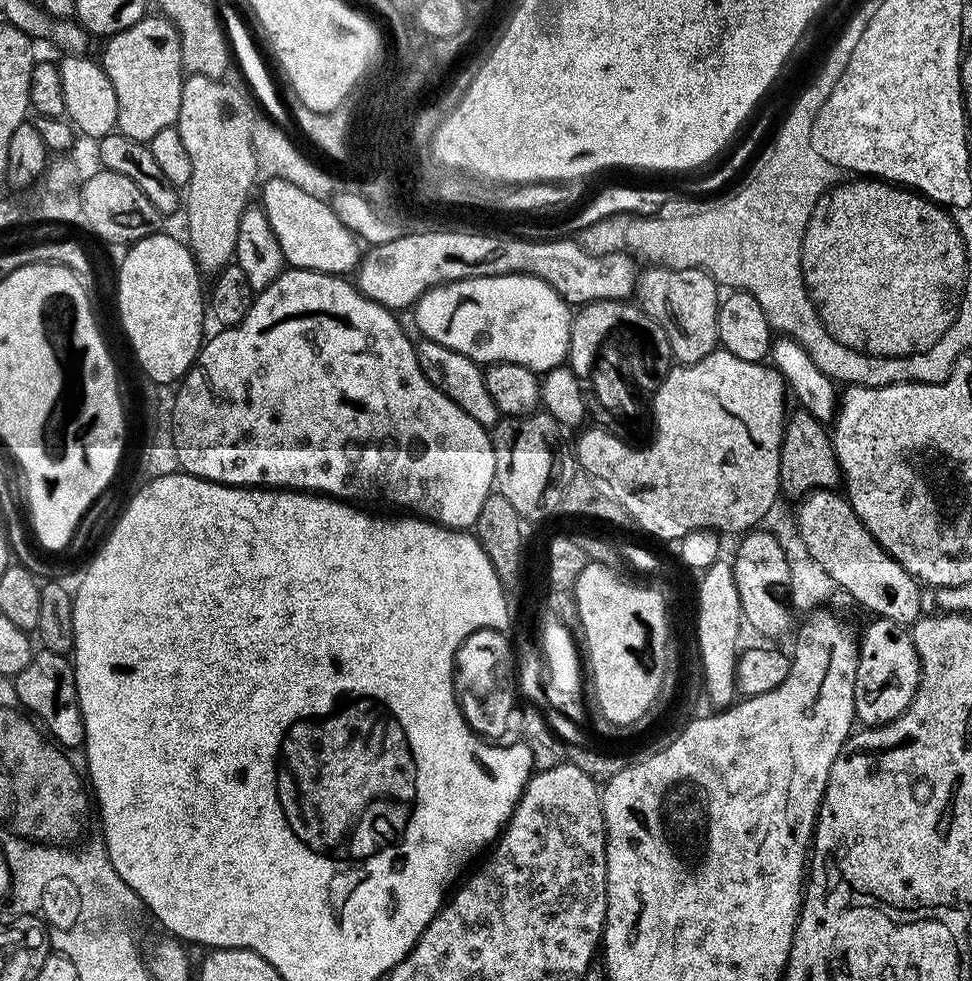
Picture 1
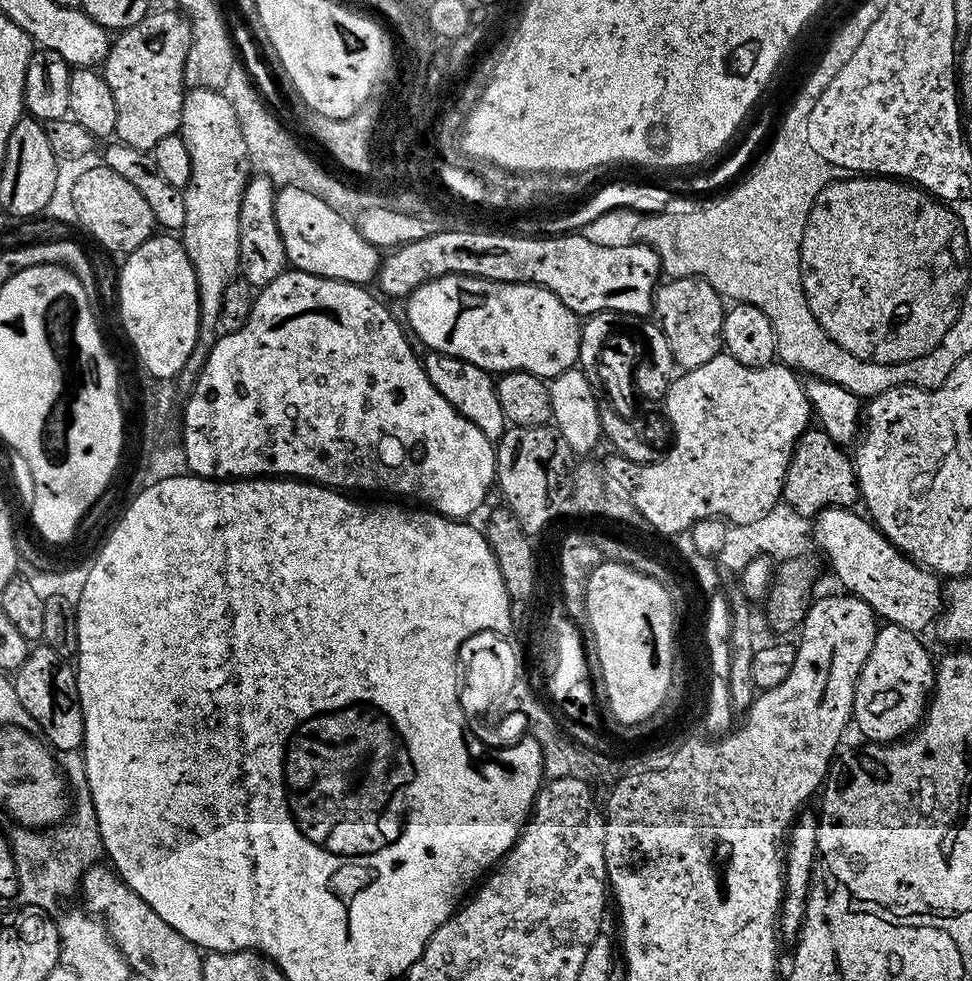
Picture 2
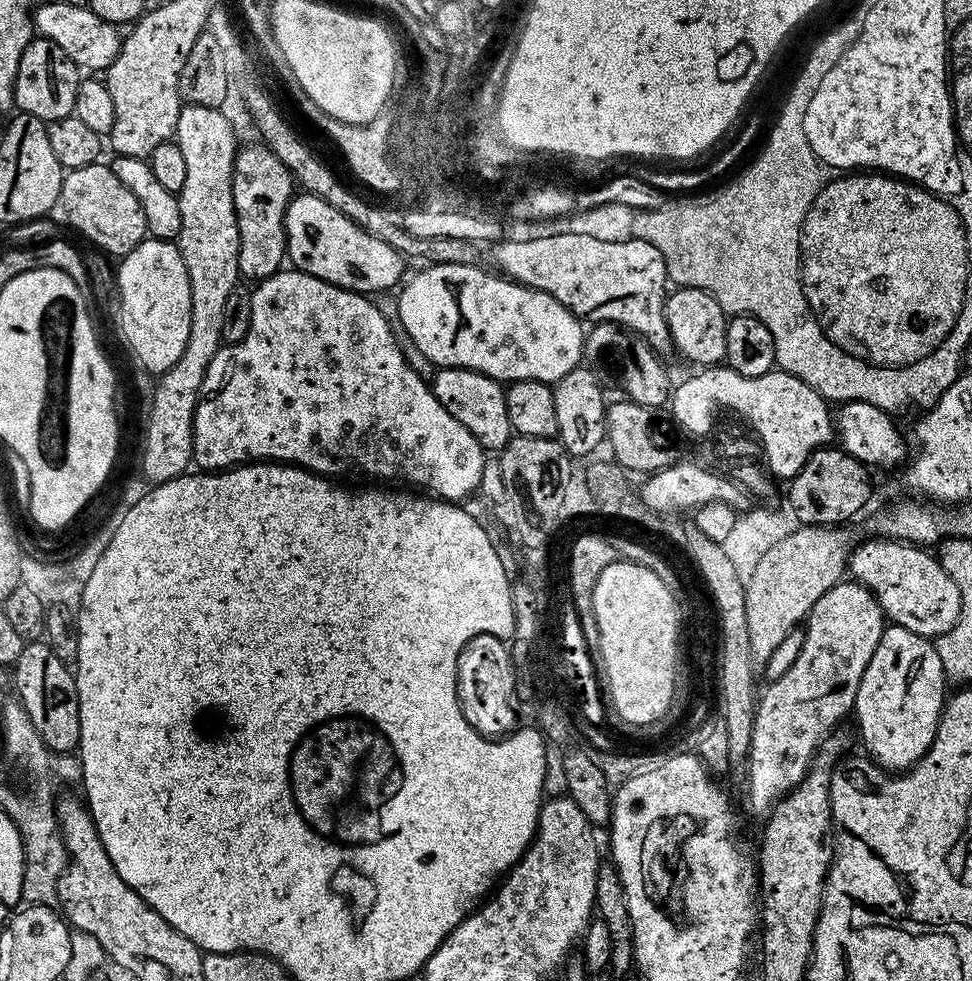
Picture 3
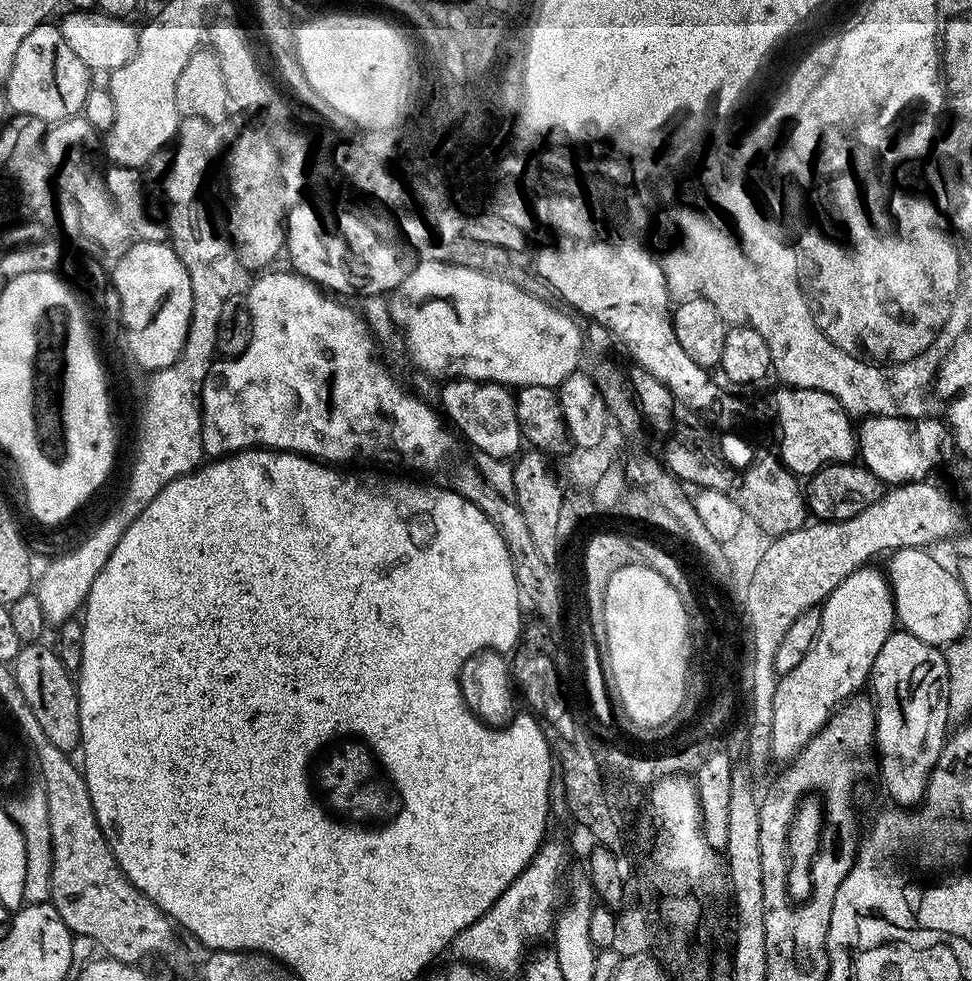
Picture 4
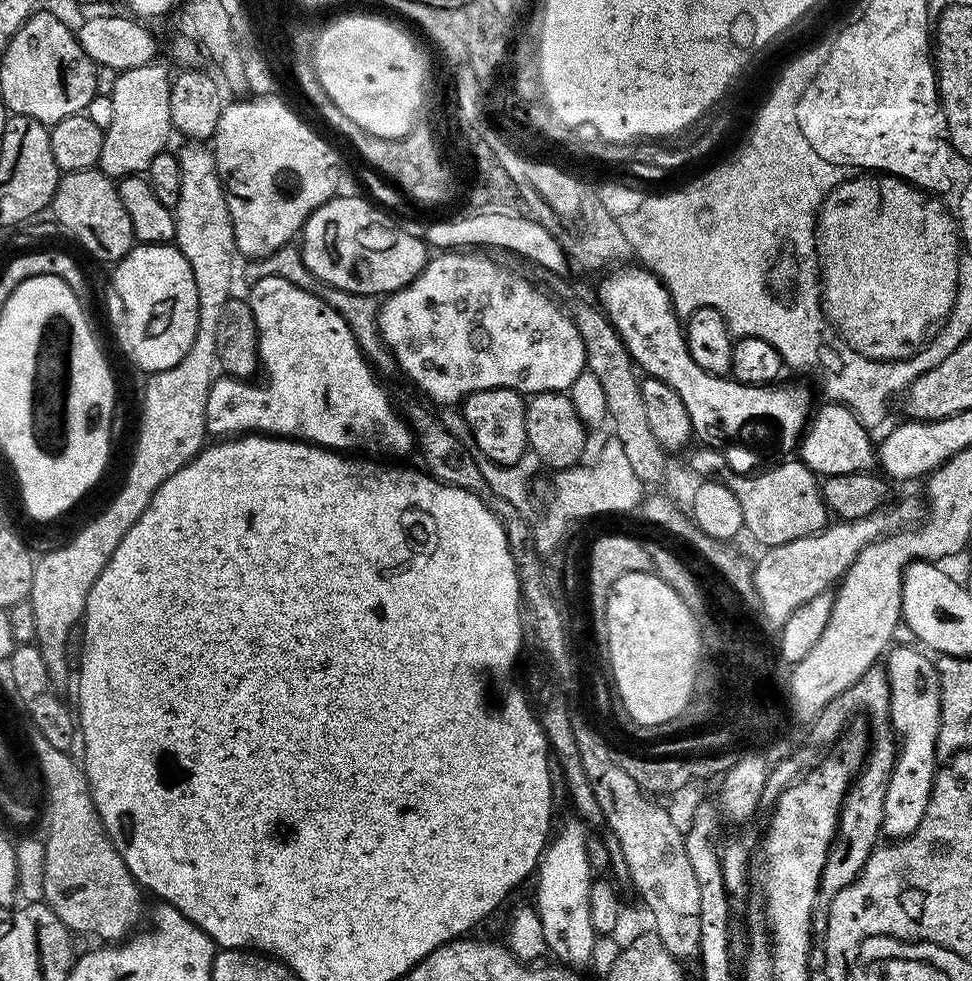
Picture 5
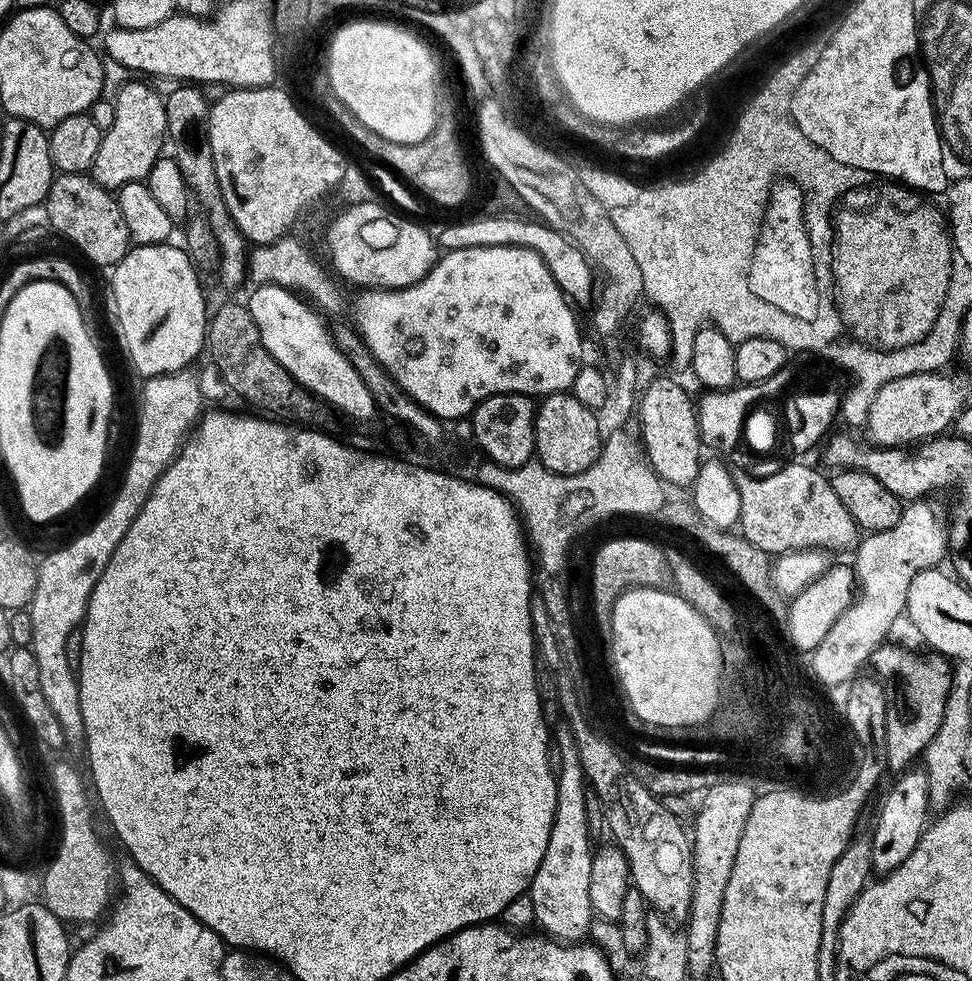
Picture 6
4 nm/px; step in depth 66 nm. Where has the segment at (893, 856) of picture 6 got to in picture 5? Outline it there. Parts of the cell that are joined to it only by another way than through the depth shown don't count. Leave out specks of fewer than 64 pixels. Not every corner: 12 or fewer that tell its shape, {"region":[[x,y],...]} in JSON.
{"region":[[927,651],[887,653],[898,735],[883,835],[915,830],[938,771],[940,670]]}

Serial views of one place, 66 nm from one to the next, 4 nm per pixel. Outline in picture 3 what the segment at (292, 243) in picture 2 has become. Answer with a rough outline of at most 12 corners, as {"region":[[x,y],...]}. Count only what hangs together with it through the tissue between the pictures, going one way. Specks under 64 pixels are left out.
{"region":[[293,195],[286,256],[361,294],[401,283],[405,257],[323,198]]}

